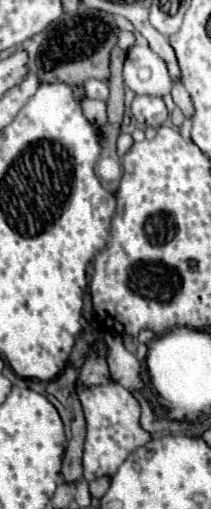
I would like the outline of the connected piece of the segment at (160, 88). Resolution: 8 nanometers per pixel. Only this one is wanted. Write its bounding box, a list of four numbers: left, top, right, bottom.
[123,44,173,96]

